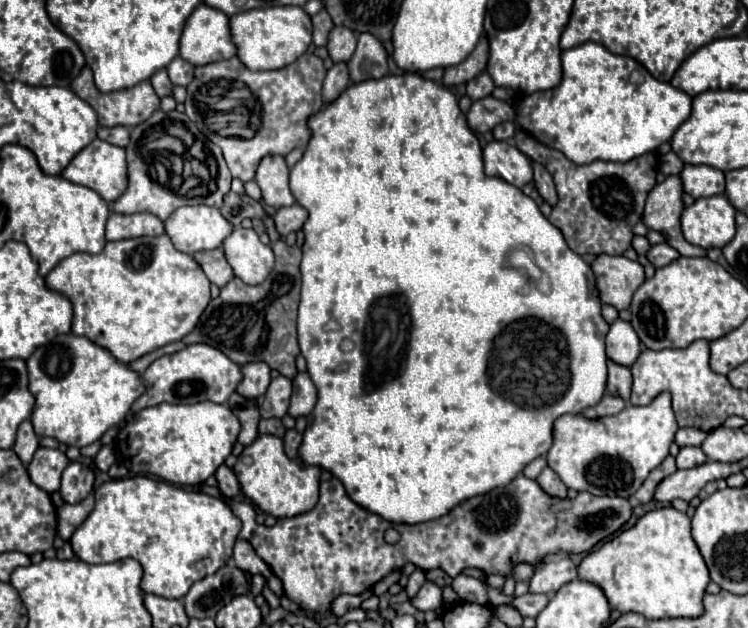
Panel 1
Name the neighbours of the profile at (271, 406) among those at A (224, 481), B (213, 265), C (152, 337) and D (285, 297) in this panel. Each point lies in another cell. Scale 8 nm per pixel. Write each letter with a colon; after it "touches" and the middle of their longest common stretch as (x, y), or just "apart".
A: apart
B: apart
C: apart
D: touches (286, 376)

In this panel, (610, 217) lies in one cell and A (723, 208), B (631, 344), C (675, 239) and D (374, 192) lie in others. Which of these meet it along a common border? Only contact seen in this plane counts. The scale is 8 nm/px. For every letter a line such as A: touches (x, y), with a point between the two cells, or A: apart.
A: apart
B: apart
C: touches (645, 201)
D: touches (563, 237)

